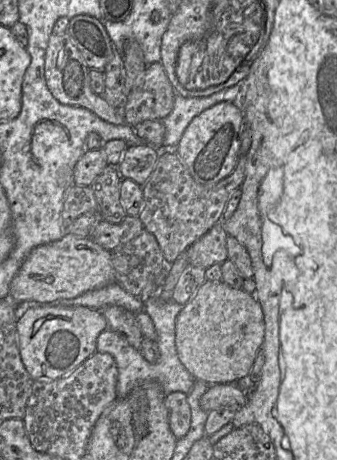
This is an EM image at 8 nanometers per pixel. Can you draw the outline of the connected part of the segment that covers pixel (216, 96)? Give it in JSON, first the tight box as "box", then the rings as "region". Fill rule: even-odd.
{"box":[159,82,242,151],"region":[[[242,82],[225,88],[207,97],[184,97],[176,94],[171,113],[162,119],[165,126],[163,148],[159,151],[176,151],[176,147],[192,119],[204,110],[221,101],[234,102]]]}

